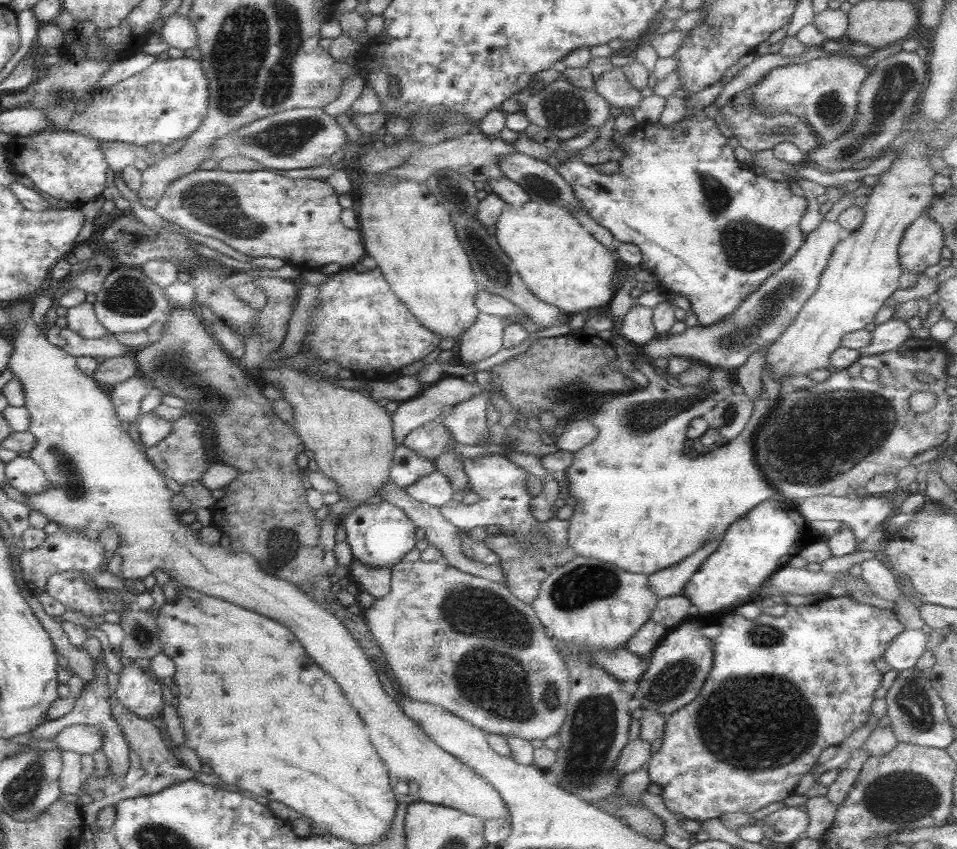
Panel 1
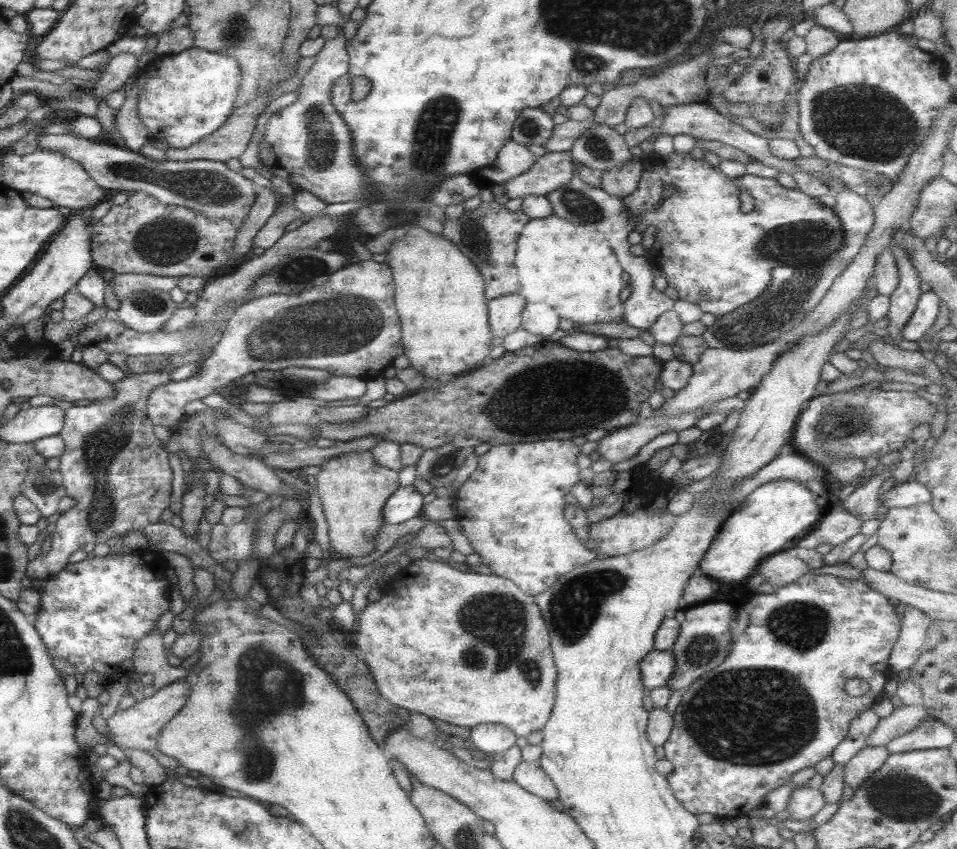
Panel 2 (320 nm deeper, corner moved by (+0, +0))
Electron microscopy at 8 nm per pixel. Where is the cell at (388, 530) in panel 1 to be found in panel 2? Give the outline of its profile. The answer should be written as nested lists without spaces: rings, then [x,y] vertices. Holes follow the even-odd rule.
[[[412,485],[398,486],[391,496],[387,497],[382,508],[384,524],[405,522],[413,516],[419,516],[422,508],[422,495],[415,491]]]

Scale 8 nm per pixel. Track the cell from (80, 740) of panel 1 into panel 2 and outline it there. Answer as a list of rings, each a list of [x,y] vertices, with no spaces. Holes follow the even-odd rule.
[[[185,679],[175,680],[153,692],[153,696],[147,696],[139,703],[133,704],[127,710],[117,710],[106,720],[108,739],[111,745],[116,745],[123,750],[132,748],[142,751],[156,749],[158,732],[165,726],[165,723],[177,713],[185,701],[187,701],[188,682]]]

